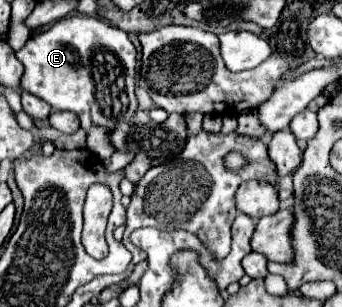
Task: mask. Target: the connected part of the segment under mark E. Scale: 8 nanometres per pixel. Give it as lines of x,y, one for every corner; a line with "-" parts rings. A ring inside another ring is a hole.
68,16
50,24
46,30
32,34
16,52
16,58
24,64
22,90
46,100
54,110
76,112
82,128
88,132
88,150
100,160
110,158
114,150
106,142
108,132
118,118
128,122
138,108
134,96
136,48
128,34
96,16
-
124,92
128,96
126,114

